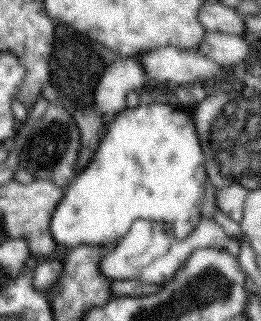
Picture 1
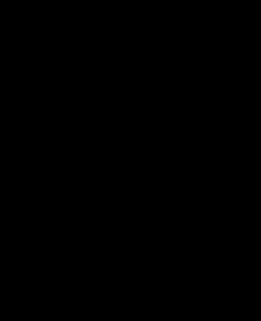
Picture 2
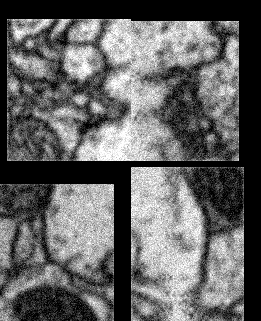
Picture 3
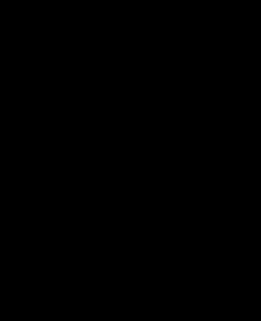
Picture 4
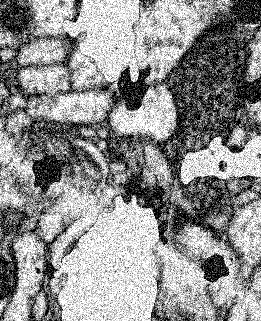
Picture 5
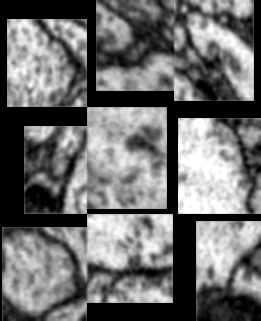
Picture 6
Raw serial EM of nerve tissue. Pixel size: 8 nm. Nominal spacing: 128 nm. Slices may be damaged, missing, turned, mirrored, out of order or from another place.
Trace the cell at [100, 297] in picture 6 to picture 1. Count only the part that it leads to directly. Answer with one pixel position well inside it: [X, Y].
[121, 287]

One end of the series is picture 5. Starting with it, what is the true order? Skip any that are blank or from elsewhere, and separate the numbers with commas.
5, 1, 3, 6

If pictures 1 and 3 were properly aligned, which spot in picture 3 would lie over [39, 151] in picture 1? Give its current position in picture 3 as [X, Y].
[227, 182]

